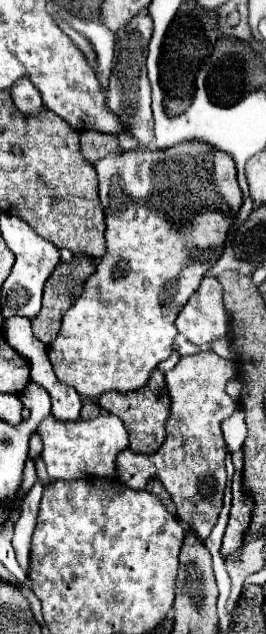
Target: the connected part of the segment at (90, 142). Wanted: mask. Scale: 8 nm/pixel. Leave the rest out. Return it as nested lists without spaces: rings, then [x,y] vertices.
[[[82,131],[80,133],[80,151],[84,159],[96,163],[98,159],[114,153],[118,149],[118,137],[100,131]]]

